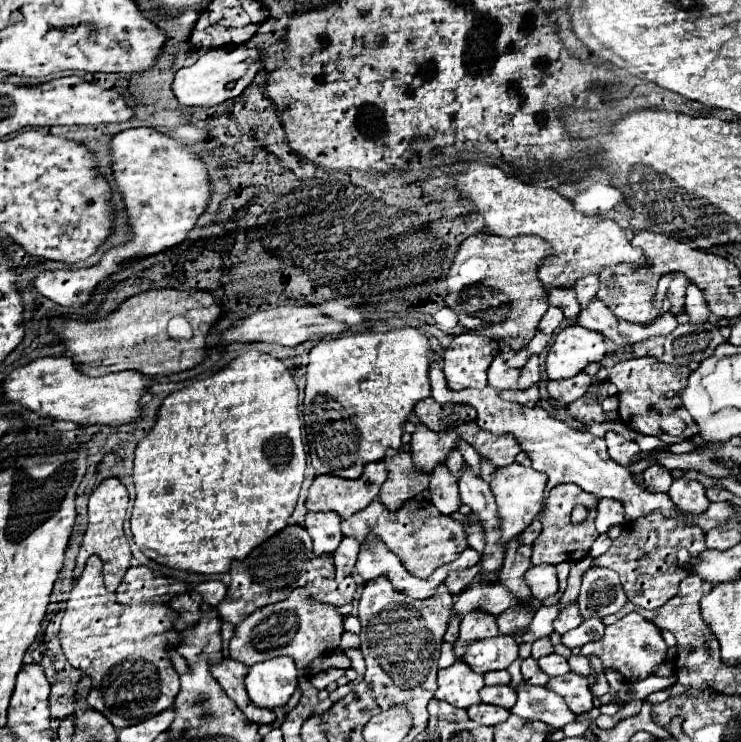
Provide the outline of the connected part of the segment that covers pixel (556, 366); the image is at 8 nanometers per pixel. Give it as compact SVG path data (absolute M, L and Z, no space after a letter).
M570 325L556 335L546 357L546 373L550 379L570 379L584 371L588 363L602 361L608 353L604 337L580 325Z

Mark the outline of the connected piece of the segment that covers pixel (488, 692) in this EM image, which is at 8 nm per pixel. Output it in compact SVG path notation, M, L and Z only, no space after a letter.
M498 685L498 687L484 687L480 691L482 703L490 705L500 705L504 709L510 709L516 703L516 691L508 685Z

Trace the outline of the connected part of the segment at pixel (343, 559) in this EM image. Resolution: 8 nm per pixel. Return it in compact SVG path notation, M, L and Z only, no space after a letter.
M344 537L340 547L334 553L334 565L336 565L336 581L348 577L354 573L354 565L358 561L358 551L360 551L360 543L356 543L356 539L352 537Z

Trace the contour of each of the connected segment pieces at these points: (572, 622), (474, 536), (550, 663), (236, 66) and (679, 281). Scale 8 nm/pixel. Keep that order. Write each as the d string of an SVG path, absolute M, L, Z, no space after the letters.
M572 603L572 605L564 607L564 609L560 611L560 615L556 617L556 621L554 621L554 631L556 631L558 635L564 635L564 633L568 633L570 629L576 629L580 623L582 623L582 617L580 617L578 605Z
M470 513L468 519L472 521L472 523L466 523L466 525L464 525L464 527L466 527L466 533L468 533L468 545L470 545L472 549L476 549L478 553L482 553L482 549L484 549L484 529L482 529L482 525L480 525L480 521L476 519L474 513Z
M556 653L538 659L538 665L540 665L540 669L542 669L546 675L550 675L550 677L558 677L558 675L564 675L564 673L570 671L568 661L566 661L562 655L556 655Z
M230 45L228 49L218 47L204 51L204 55L200 55L200 59L194 65L176 71L172 85L174 95L184 107L204 107L204 105L212 107L226 99L234 99L242 95L242 91L254 81L262 61L264 55L256 47L248 47L248 45Z
M674 273L674 281L670 283L670 289L668 289L668 299L672 301L672 313L678 315L682 311L682 305L684 305L684 291L686 291L686 275L682 273Z

